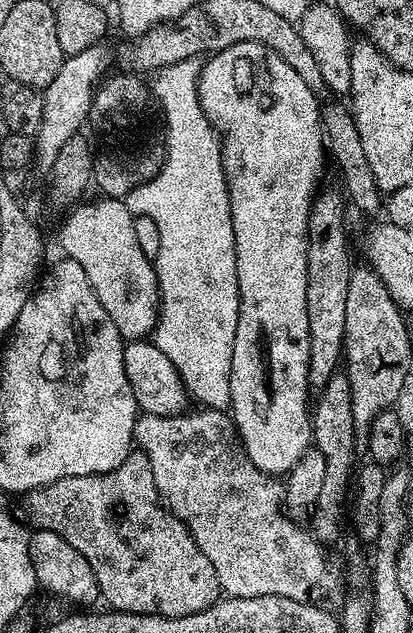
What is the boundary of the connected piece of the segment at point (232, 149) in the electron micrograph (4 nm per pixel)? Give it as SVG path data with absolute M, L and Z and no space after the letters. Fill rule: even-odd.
M238 42L226 50L209 55L200 68L198 82L198 98L206 118L212 123L220 136L220 153L222 154L222 170L228 187L230 198L230 218L234 226L234 242L236 243L236 269L238 270L238 294L240 309L238 310L238 330L234 334L234 354L230 366L230 415L236 425L236 434L244 446L244 453L267 476L283 477L302 458L302 454L312 444L312 418L310 415L310 398L308 402L308 363L310 362L310 334L308 333L308 315L306 314L306 252L308 250L308 219L312 209L312 201L317 195L316 183L324 176L324 160L326 161L326 145L322 127L322 104L316 101L317 93L274 50L262 46L258 42Z

